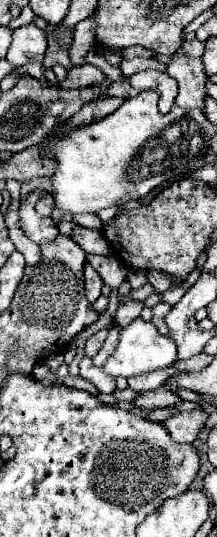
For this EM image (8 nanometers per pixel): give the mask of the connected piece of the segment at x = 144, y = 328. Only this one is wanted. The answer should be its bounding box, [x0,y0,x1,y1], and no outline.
[103,319,177,377]

